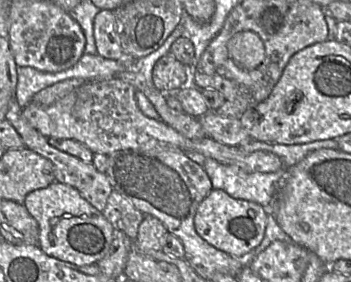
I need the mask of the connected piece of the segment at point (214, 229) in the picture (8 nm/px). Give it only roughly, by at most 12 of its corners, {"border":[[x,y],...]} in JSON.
{"border":[[213,188],[194,228],[244,260],[261,243],[268,209]]}

